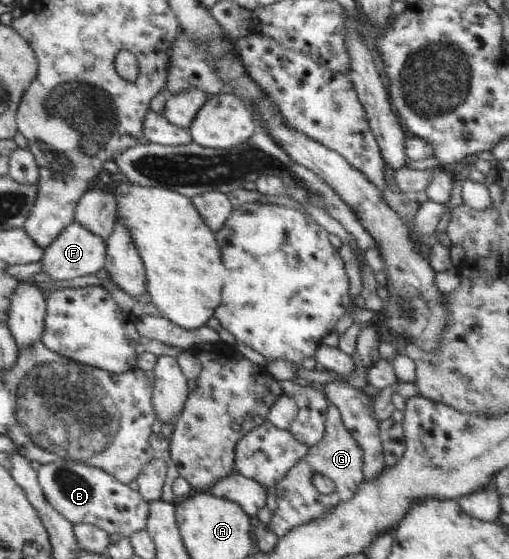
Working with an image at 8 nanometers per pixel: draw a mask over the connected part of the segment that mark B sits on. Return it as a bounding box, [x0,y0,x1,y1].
[38,461,150,537]

